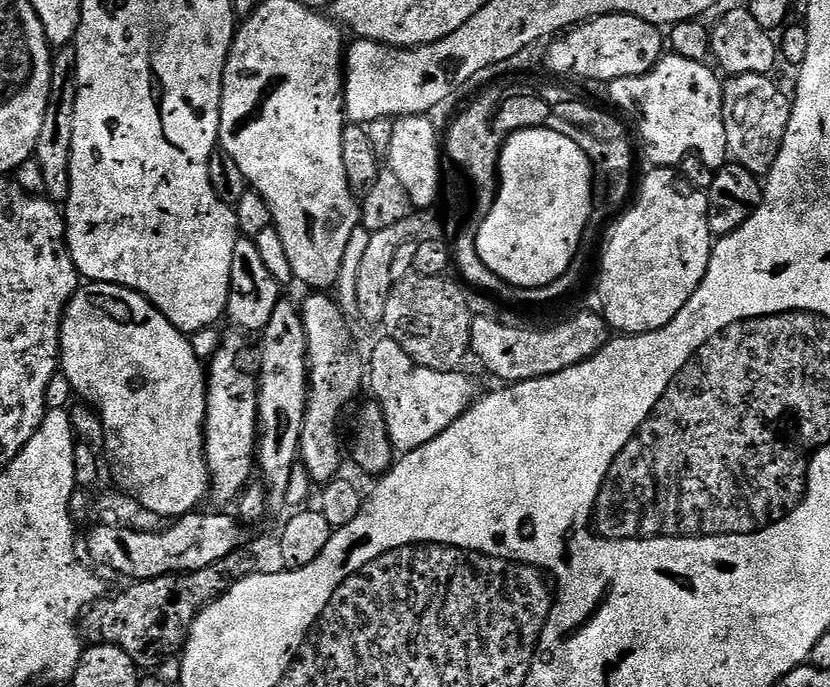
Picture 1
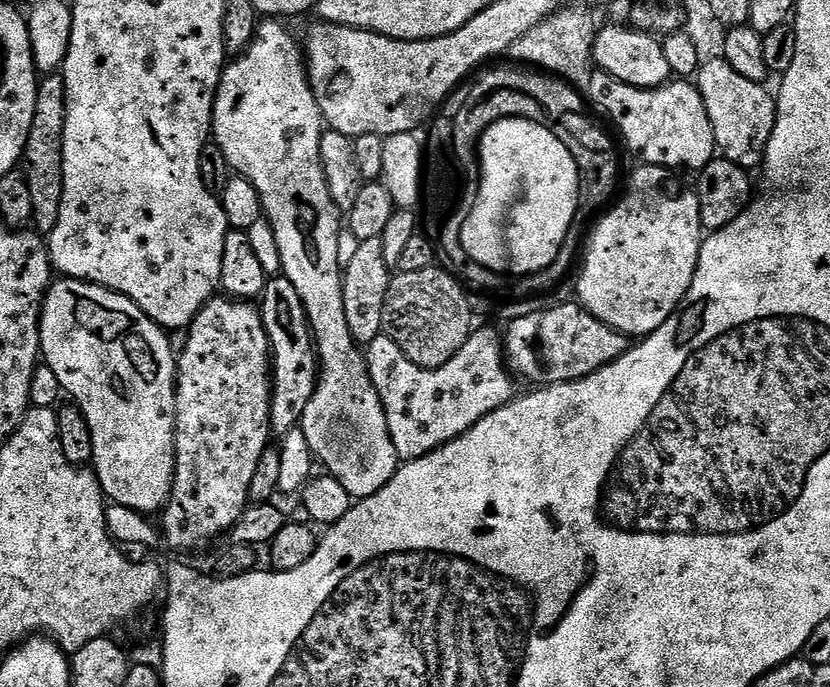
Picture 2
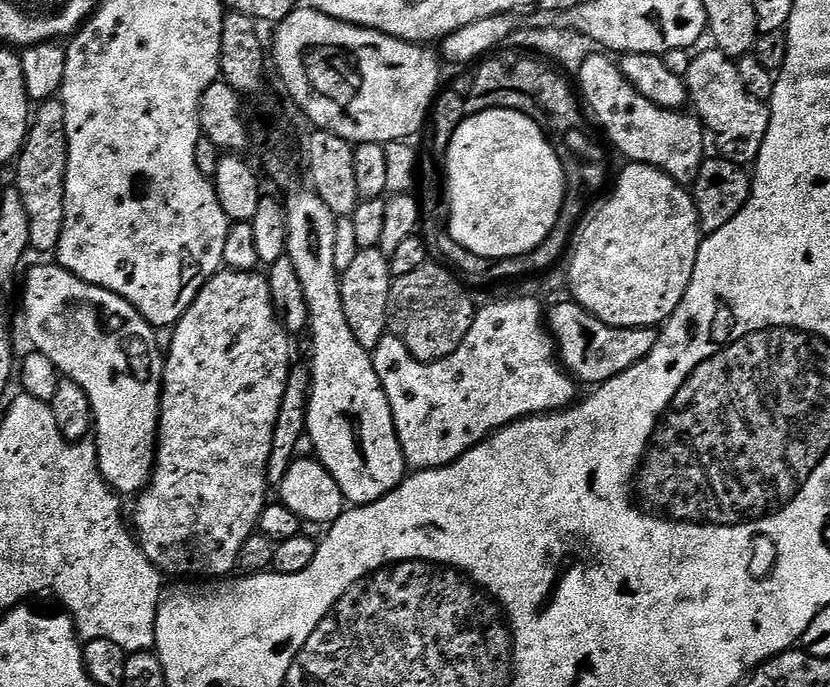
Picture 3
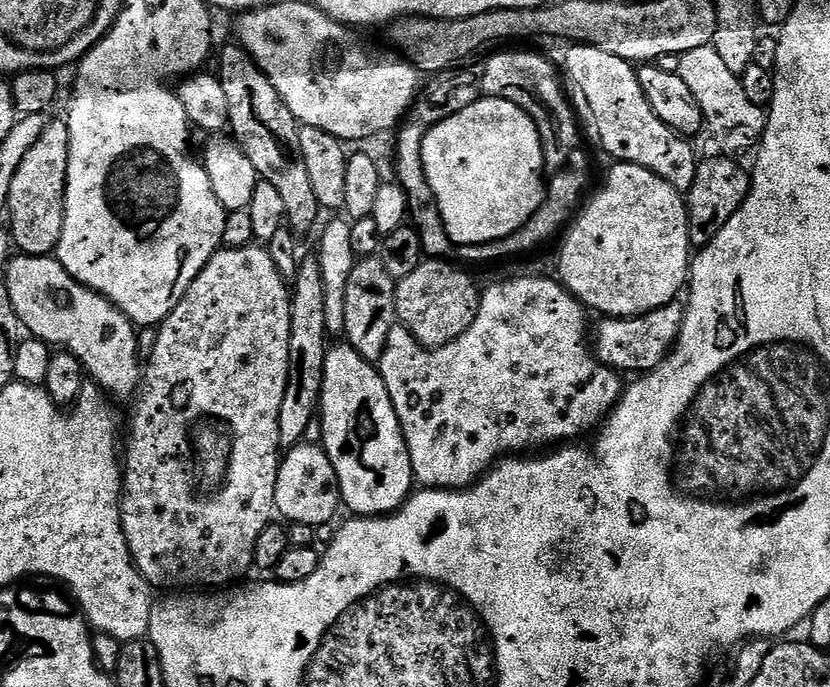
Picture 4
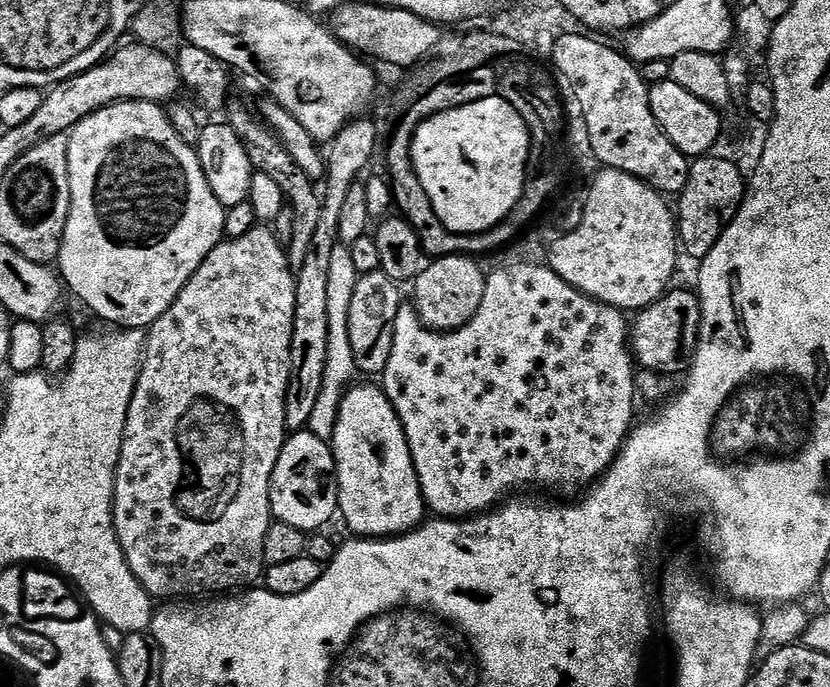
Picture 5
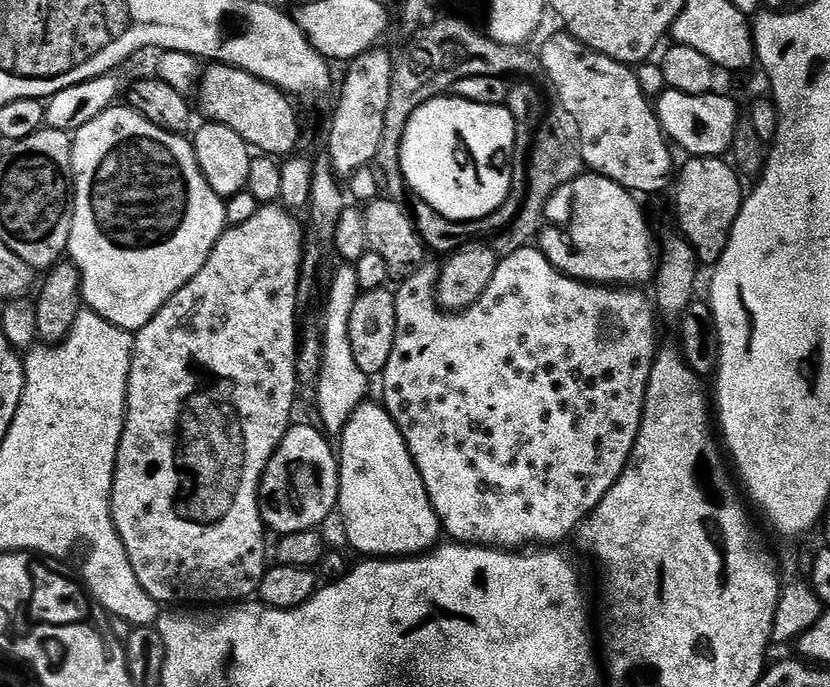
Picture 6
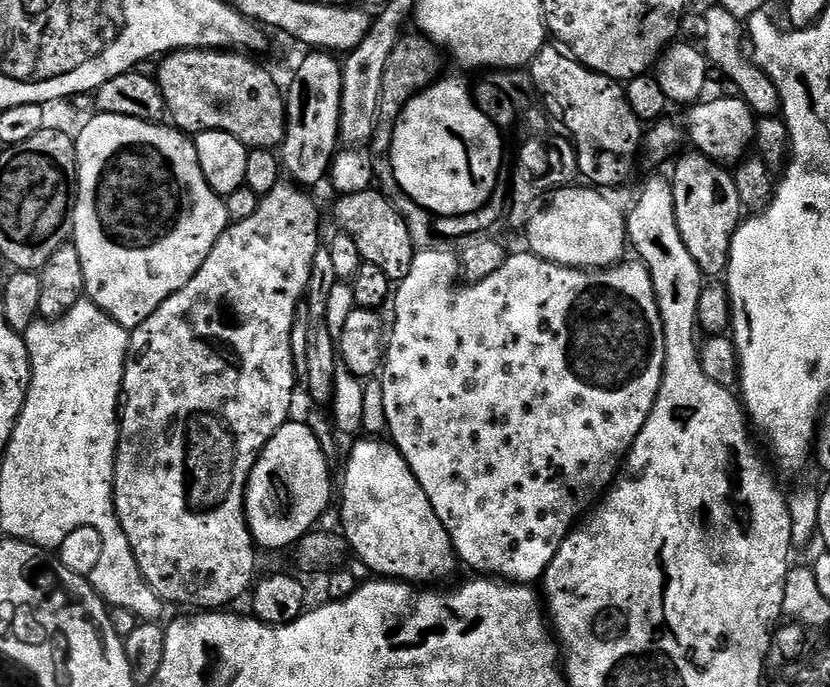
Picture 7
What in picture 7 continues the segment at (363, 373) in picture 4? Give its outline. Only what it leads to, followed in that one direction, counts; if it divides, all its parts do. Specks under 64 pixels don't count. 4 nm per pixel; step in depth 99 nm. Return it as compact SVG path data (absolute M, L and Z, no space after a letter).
M363 438L352 448L348 456L348 465L344 468L344 501L340 504L340 520L344 523L342 535L348 547L366 567L380 578L411 582L416 586L431 585L431 580L444 580L455 568L458 557L452 547L452 539L442 526L426 490L414 478L406 458L402 458L395 444L384 438Z

